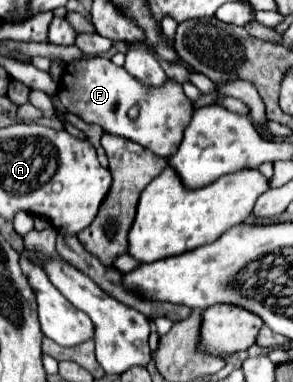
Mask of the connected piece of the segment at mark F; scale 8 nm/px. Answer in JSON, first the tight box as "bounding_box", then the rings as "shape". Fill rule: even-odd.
{"bounding_box":[57,56,195,158],"shape":[[[103,56],[81,58],[77,62],[67,64],[65,74],[59,82],[57,96],[59,96],[59,104],[67,112],[77,114],[85,122],[99,124],[109,134],[117,134],[127,140],[133,140],[163,158],[177,152],[183,140],[183,130],[187,128],[195,112],[193,102],[185,96],[183,86],[177,80],[167,78],[165,84],[151,86],[131,76],[125,68],[115,66],[109,58]],[[131,106],[139,106],[139,116],[135,120],[127,116],[127,110]]]}

